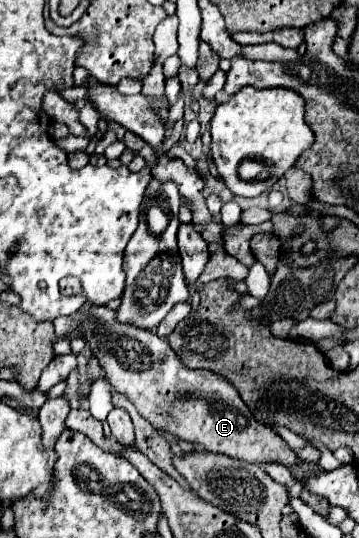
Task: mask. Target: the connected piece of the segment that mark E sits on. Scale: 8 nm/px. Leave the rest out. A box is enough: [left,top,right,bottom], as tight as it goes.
[54,307,304,469]

